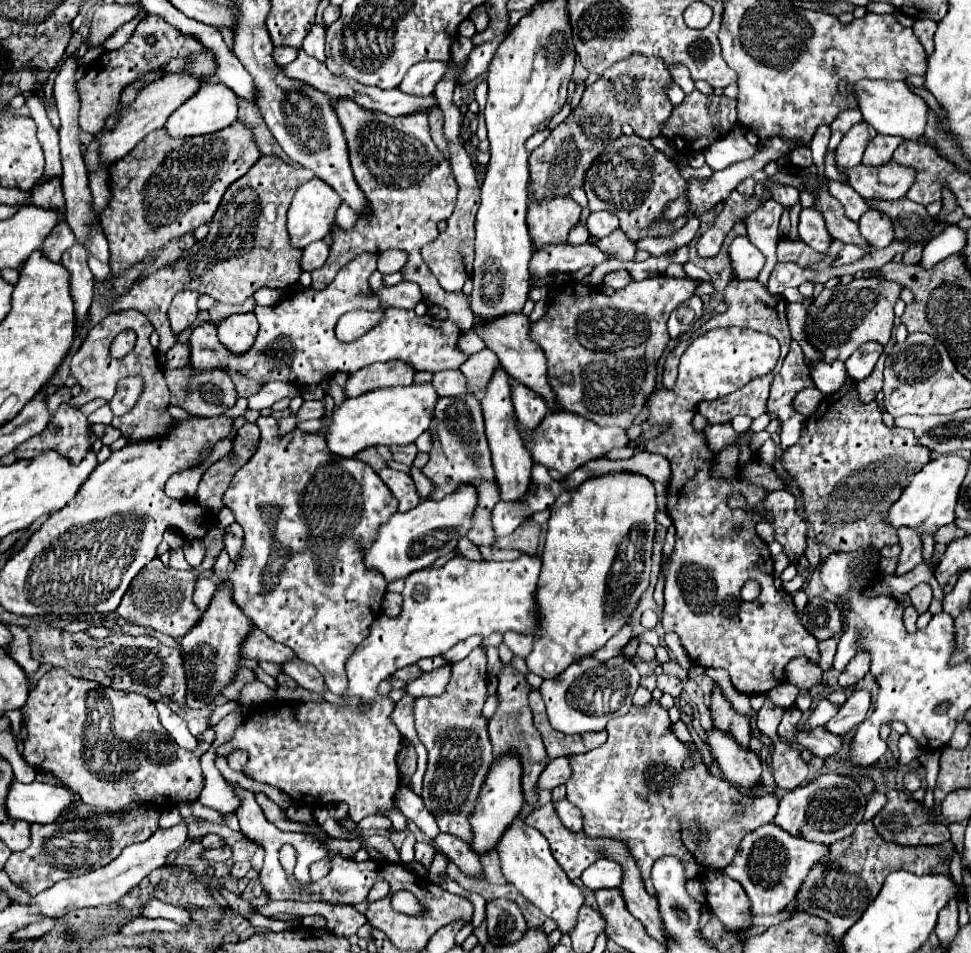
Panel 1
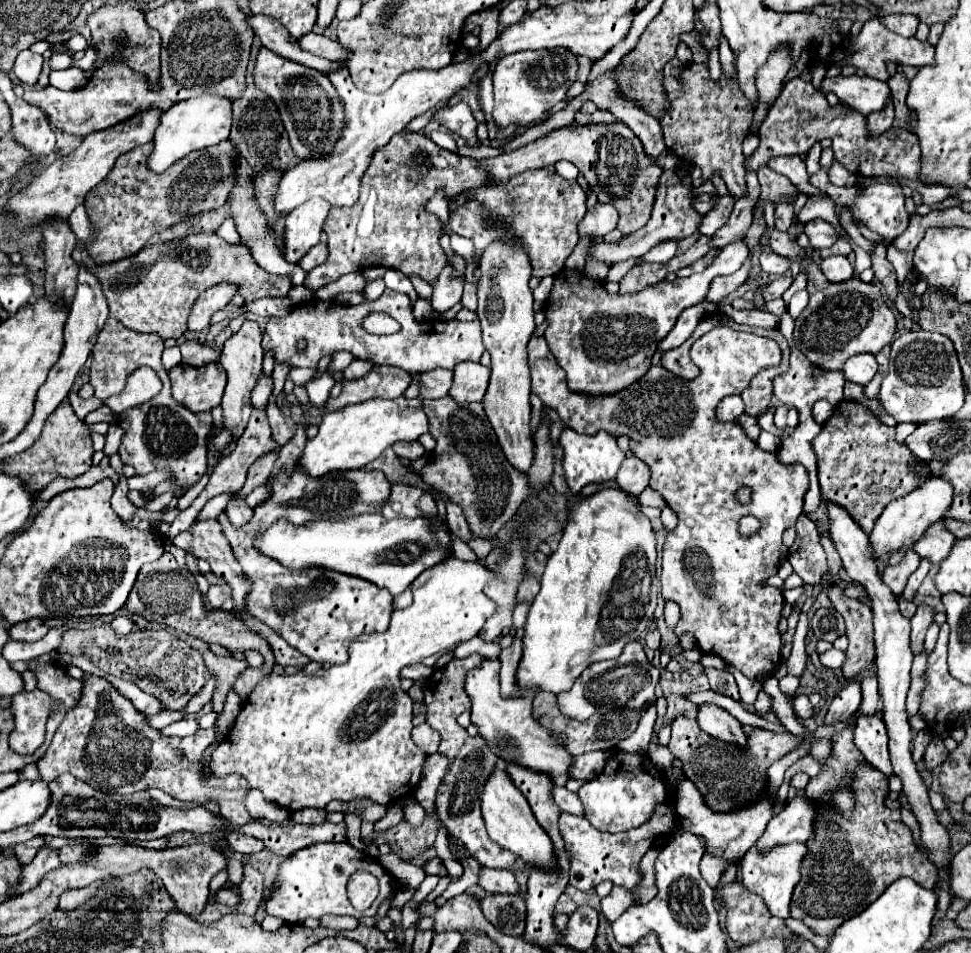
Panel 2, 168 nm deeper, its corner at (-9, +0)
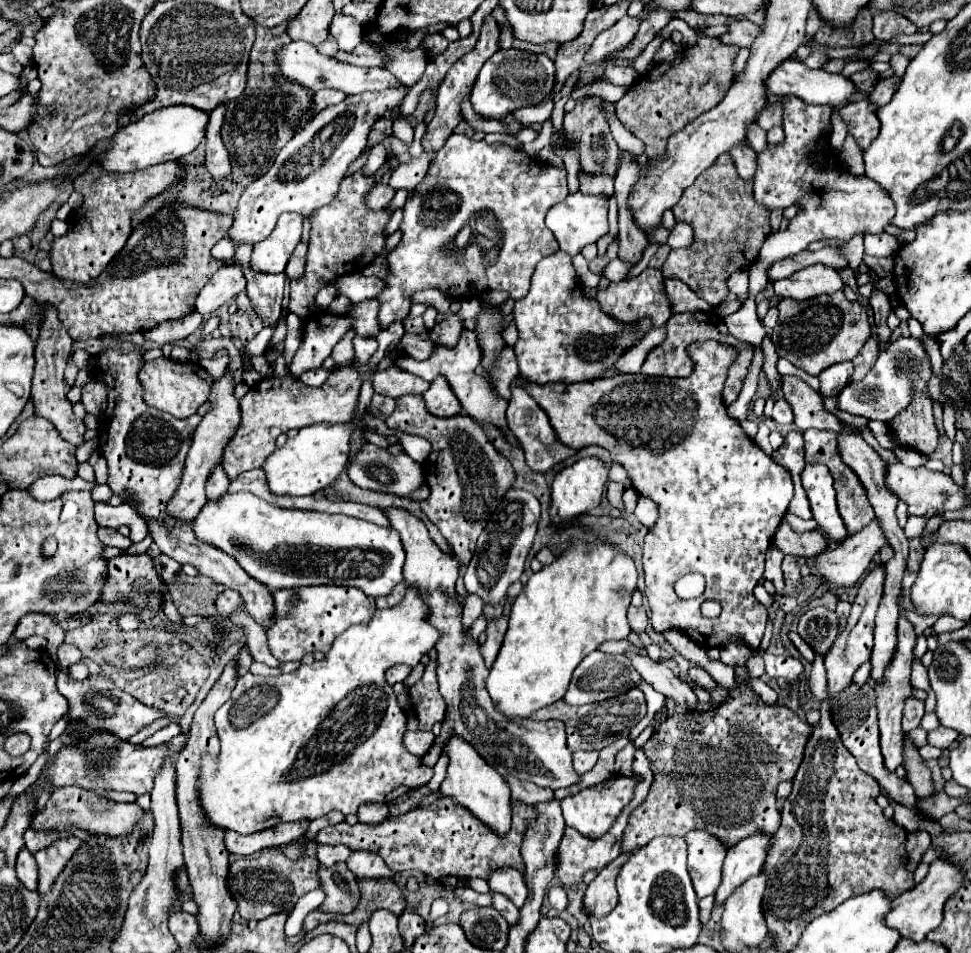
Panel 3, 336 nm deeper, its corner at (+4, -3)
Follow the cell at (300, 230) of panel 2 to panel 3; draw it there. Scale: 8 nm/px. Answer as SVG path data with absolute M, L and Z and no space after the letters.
M286 212L278 218L274 232L254 244L252 252L252 268L260 272L284 272L296 244L302 238L302 216L296 212Z

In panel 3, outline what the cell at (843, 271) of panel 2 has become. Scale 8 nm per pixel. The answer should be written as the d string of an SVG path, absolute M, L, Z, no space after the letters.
M822 264L806 266L804 270L790 274L780 282L774 282L774 290L778 296L796 298L796 300L814 298L820 294L832 294L836 290L842 290L842 286L844 282L840 274Z

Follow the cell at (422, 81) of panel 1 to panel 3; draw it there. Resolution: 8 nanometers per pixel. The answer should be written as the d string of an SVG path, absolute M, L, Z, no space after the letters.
M406 86L386 88L380 92L364 92L348 96L344 102L318 112L312 122L300 128L294 138L280 150L272 168L244 190L234 212L234 224L228 230L228 236L236 244L256 244L272 234L280 214L298 212L302 216L308 216L310 212L330 204L336 198L340 182L344 180L348 168L360 156L360 152L364 152L372 126L384 114L398 110L406 94Z

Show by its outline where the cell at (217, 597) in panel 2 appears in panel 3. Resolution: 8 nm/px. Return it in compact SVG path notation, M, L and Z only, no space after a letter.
M224 590L224 592L218 594L218 598L216 598L216 610L218 610L218 614L222 614L222 616L230 614L232 610L238 610L240 606L244 606L244 602L242 602L240 594L236 594L236 590Z

